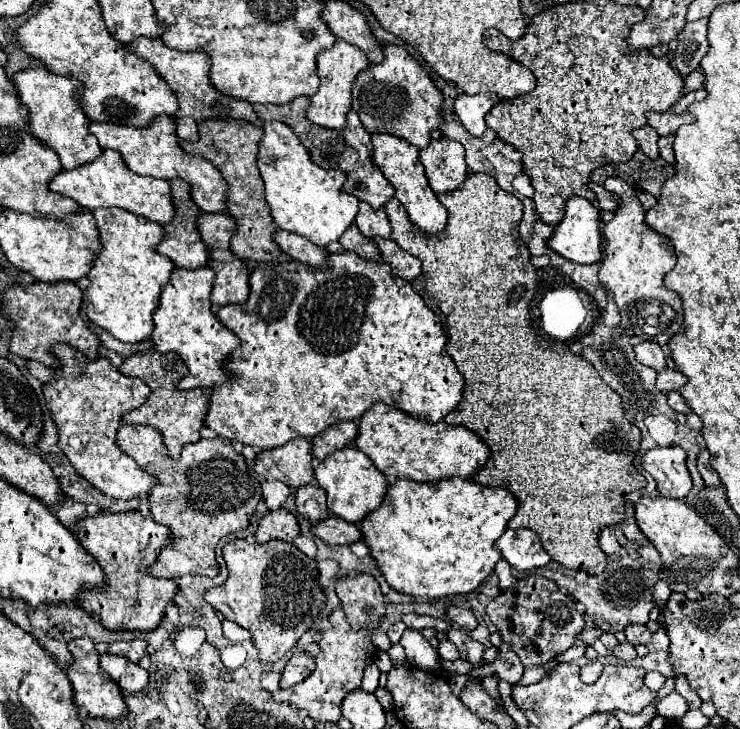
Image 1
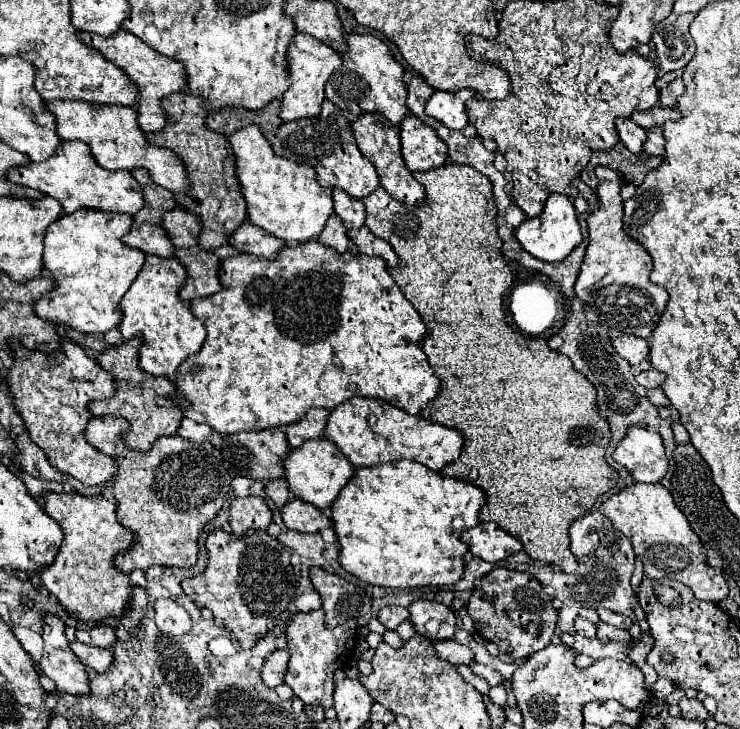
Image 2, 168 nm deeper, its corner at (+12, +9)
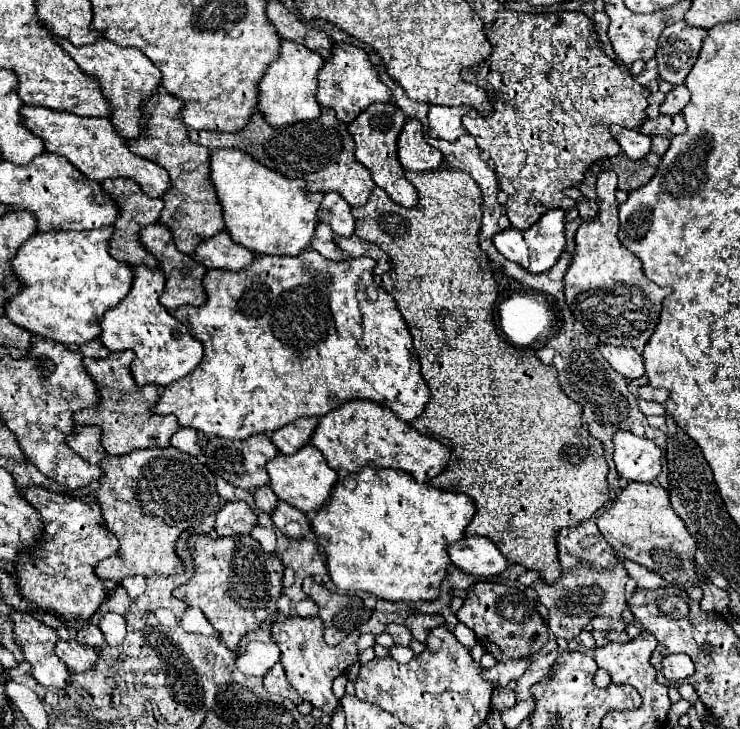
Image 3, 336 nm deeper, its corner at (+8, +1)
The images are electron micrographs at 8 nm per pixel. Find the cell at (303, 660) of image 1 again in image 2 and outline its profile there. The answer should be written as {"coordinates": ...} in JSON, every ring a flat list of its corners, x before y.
{"coordinates":[[274,650,262,666,262,682,270,688,284,684,284,674,288,666,288,650]]}

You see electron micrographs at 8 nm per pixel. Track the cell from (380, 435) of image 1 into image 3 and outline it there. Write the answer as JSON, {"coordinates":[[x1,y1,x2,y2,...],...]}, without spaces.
{"coordinates":[[368,400,344,402,340,408,328,412,320,418,316,432,312,434,312,444,324,454,328,466,336,472,356,472,362,468,400,468,412,474,418,482,430,482,436,474,444,470,450,458,450,446,412,430,412,426,386,406]]}

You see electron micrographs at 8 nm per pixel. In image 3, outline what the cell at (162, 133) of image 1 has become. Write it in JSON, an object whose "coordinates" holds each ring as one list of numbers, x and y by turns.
{"coordinates":[[24,106,20,114,24,116,24,124,44,140,46,152,54,152,68,158,84,176,96,182,104,182,106,178,120,178,120,176,132,178,152,198,162,196,172,184,168,172,162,166,146,158,140,158,128,150,126,138,116,132,110,118,80,118,78,114,64,114,64,112,54,112,36,106]]}

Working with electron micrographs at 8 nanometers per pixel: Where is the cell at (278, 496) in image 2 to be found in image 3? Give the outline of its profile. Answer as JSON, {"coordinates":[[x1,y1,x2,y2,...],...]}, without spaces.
{"coordinates":[[270,486,258,488,256,494,254,494,254,498,256,498,256,506,258,506,262,512,266,512,266,514,272,514,272,510,276,510,276,506,278,506,276,494,274,494,274,490,272,490]]}

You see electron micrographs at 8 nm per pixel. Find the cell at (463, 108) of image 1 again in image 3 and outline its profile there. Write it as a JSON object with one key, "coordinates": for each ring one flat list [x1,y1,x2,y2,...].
{"coordinates":[[432,104,428,110,428,134,432,138,440,140,456,140,460,134,464,134,462,126,462,116,468,114,472,108,470,106,458,106,458,108,448,108,448,106,436,106]]}

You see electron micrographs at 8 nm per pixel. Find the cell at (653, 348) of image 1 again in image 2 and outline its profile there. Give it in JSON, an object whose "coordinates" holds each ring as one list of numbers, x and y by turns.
{"coordinates":[[628,334,612,338,612,346,630,364,640,364,642,360,648,358,648,352,650,352,648,340,636,338,636,336,628,336]]}

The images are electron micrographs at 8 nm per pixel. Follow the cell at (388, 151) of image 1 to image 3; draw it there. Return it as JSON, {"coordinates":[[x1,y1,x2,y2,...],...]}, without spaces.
{"coordinates":[[394,102,372,104,360,114,360,118,356,118,348,126,348,130,350,130,354,144,356,144,356,152,354,152,356,160,362,162,372,172,372,180,376,182,376,186,380,186,396,204,412,208,418,202,418,194,416,194,416,188,404,176,404,168,400,166,398,146,396,146,398,134,402,130,404,122,406,122,406,114]]}

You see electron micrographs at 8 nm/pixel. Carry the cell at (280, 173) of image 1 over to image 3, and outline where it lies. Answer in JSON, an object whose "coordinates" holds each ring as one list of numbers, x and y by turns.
{"coordinates":[[212,150,210,152,210,178,212,178,212,184,220,198,220,204,224,206,226,228,234,242,238,242,258,254,270,254,270,256,274,256,274,254,276,256,296,256,302,250,310,248,312,234,316,232,316,226,318,226,318,208,320,208,320,202,324,196,308,194,306,182,302,178,284,178,282,174,268,170,262,162,248,158,248,154,244,154,244,150]]}

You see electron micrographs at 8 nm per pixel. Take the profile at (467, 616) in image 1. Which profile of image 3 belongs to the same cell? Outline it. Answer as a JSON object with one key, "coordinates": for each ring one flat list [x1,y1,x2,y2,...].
{"coordinates":[[410,614,404,624,412,632,412,636,424,644,428,638,428,632,432,632,436,626,444,626,446,622,440,614]]}

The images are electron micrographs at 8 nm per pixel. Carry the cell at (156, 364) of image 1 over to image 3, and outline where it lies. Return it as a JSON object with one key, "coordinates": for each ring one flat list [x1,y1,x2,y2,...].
{"coordinates":[[112,352,102,360,96,360,86,370,94,378,98,386,98,398,100,404,94,408,84,408,74,414,74,422,88,426,96,424,102,428,102,444,108,454,112,456,124,456,138,448,152,448,152,446,168,446,172,434,180,430,180,424,174,416,158,416,152,414,152,406,158,402,158,386,134,386,130,372,134,352]]}

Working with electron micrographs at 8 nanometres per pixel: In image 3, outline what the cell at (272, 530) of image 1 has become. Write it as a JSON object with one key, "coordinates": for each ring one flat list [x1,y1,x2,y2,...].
{"coordinates":[[242,500,228,502,216,516,216,534,218,536,238,536,250,534,258,526,256,512]]}

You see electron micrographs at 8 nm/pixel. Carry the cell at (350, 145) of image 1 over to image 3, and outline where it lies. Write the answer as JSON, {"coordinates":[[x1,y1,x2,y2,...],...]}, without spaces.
{"coordinates":[[322,108,320,118,312,122,296,122,284,128,272,128,260,112,256,112,248,126,240,132,226,134,226,132,206,132,206,130,190,130,190,138,196,144,206,146,208,150,214,148,230,148,238,146,260,160,264,166,282,172,288,178,304,178,308,182,308,192,338,192,342,194,350,206,364,206,370,190,376,188,372,182,370,170,356,162,354,156,354,140,348,132,348,126,334,116,332,108]]}

